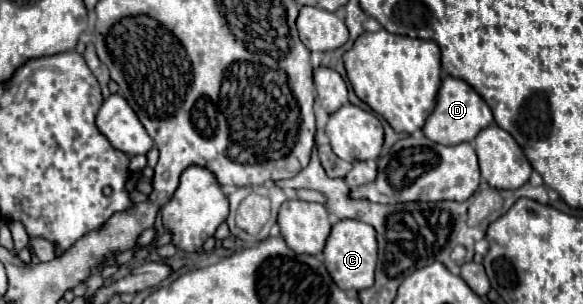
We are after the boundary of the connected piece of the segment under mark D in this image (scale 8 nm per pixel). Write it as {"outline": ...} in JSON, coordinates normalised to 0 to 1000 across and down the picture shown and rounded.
{"outline":[[[763,253],[753,293],[753,319],[750,319],[750,352],[746,365],[736,378],[726,438],[732,444],[732,457],[756,470],[756,477],[784,477],[784,470],[798,470],[798,464],[811,464],[815,444],[822,431],[828,431],[828,418],[839,418],[846,405],[846,372],[839,359],[839,345],[822,319],[822,306],[798,273],[794,260],[784,253]]]}

